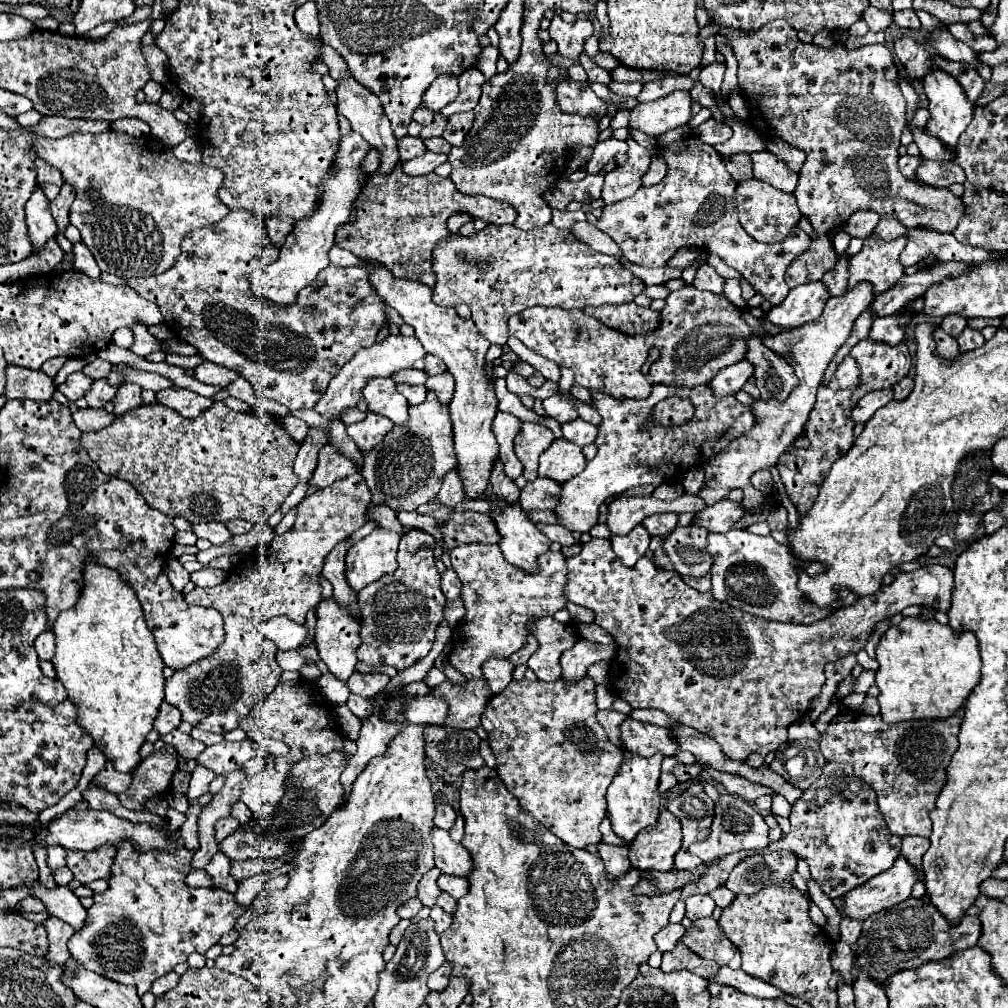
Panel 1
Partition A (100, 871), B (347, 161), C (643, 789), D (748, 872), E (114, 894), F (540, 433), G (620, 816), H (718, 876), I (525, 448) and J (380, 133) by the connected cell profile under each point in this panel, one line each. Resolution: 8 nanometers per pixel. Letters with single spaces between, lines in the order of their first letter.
A
B
C G
D
E
F I
H
J

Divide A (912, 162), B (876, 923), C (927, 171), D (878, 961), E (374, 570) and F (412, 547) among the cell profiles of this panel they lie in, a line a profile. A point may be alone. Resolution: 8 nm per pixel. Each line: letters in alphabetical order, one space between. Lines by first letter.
A
B D
C
E
F

